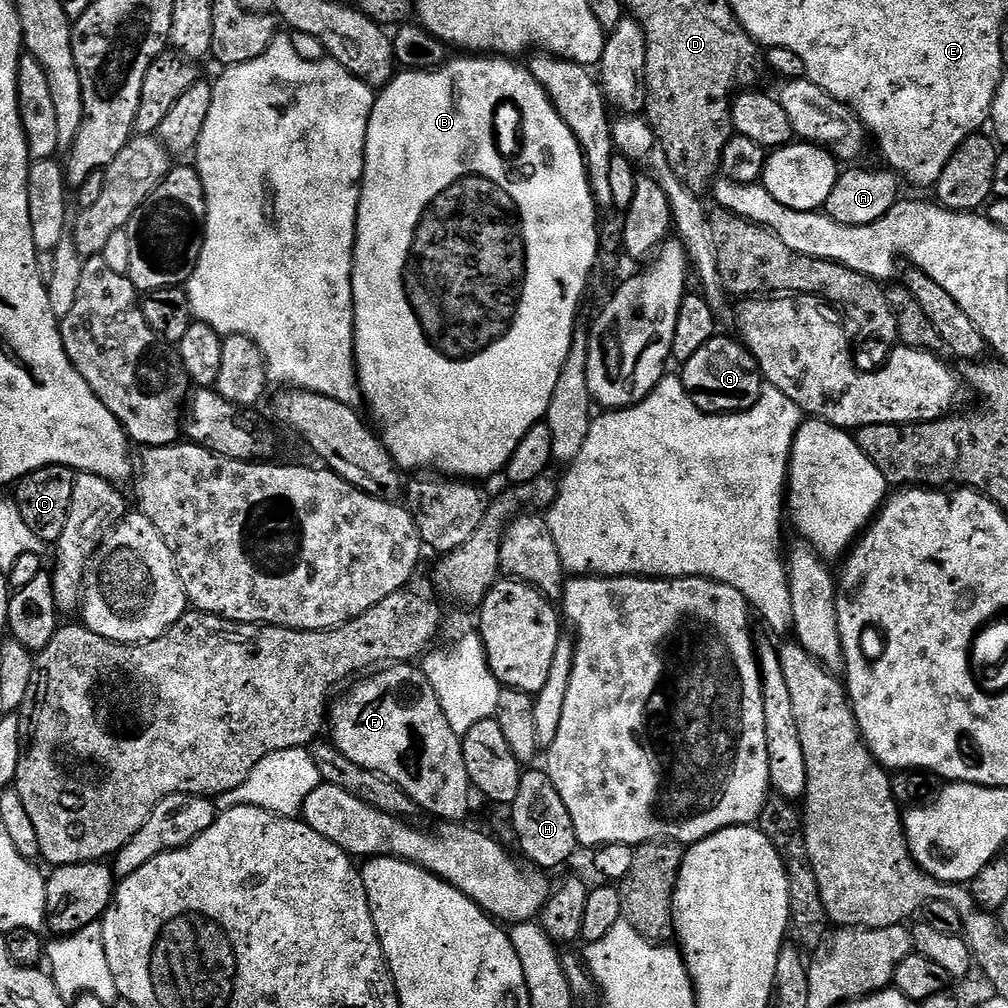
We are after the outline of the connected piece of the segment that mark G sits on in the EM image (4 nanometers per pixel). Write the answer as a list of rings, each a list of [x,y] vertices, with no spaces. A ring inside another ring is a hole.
[[[713,336],[706,346],[702,346],[702,350],[694,353],[694,358],[683,361],[681,368],[684,369],[679,369],[678,375],[690,402],[694,402],[694,406],[703,412],[747,412],[756,405],[760,392],[766,387],[758,362],[739,339],[729,336]]]

